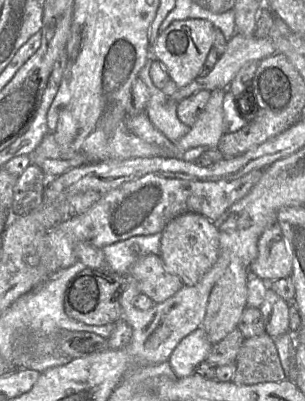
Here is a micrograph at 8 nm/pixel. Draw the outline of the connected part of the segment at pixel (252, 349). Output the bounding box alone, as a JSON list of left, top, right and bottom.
[232,333,287,385]

